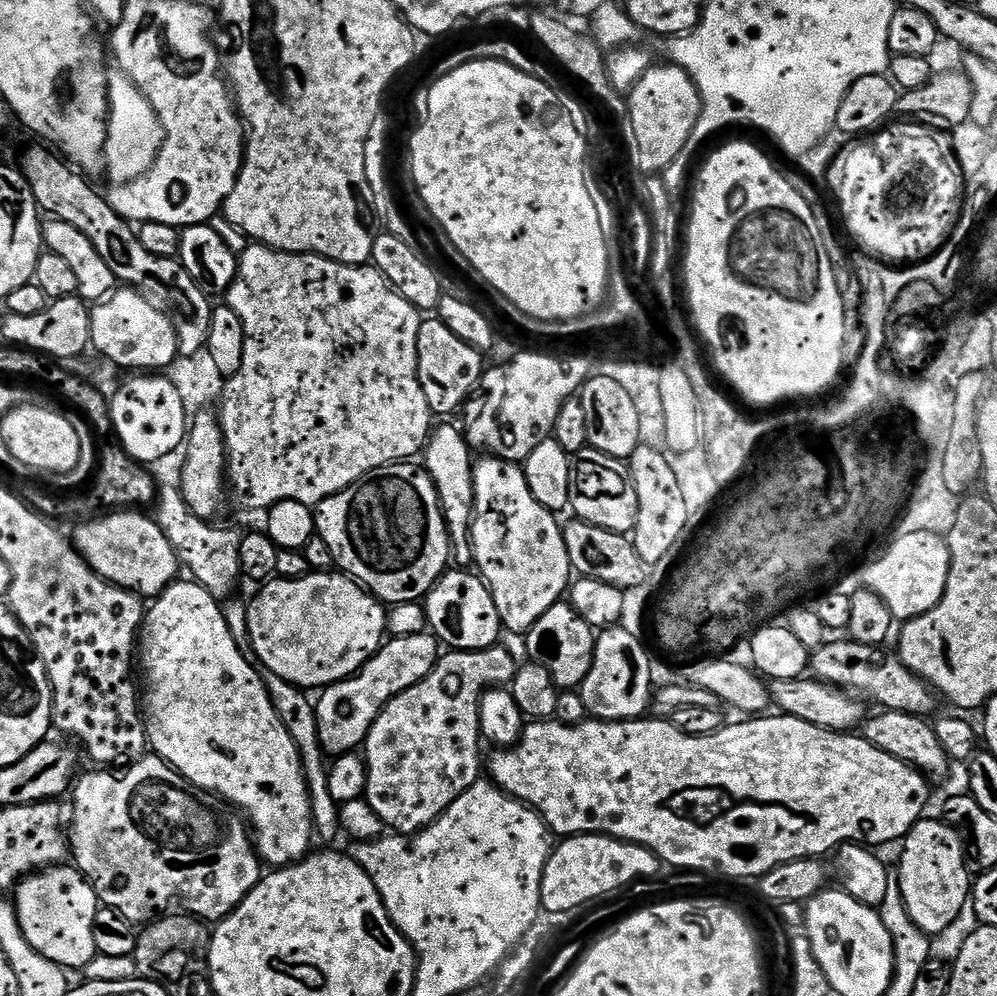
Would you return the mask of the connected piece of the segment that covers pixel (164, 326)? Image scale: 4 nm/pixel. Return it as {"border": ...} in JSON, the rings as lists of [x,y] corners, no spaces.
{"border":[[[121,287],[112,293],[107,300],[97,303],[91,309],[92,342],[91,347],[97,348],[108,360],[113,360],[120,368],[136,368],[132,370],[164,370],[177,360],[180,347],[174,326],[170,318],[162,310],[158,310],[135,288]]]}

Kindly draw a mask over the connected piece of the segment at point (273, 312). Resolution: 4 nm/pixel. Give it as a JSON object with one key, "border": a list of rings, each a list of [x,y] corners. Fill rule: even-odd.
{"border":[[[221,215],[209,220],[209,224],[238,255],[240,265],[234,282],[226,293],[228,299],[226,304],[234,310],[234,314],[238,314],[238,318],[242,318],[242,326],[246,334],[246,350],[242,350],[242,366],[238,366],[233,376],[227,377],[223,395],[218,401],[220,429],[224,435],[224,445],[228,455],[226,480],[230,485],[231,495],[233,492],[246,507],[261,508],[261,510],[272,508],[283,500],[315,506],[326,498],[346,490],[350,485],[358,483],[362,477],[368,476],[374,470],[384,468],[387,464],[408,462],[419,457],[434,428],[434,423],[432,424],[434,413],[430,410],[430,402],[426,402],[426,394],[422,394],[422,386],[418,378],[418,330],[422,323],[420,309],[406,302],[402,294],[395,292],[392,284],[375,266],[339,264],[324,256],[313,256],[306,252],[279,252],[277,248],[250,243],[243,232],[237,231],[233,224]]]}

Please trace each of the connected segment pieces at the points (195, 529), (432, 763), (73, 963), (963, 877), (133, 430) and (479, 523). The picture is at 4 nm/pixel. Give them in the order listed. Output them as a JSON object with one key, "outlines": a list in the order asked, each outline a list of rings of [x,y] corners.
{"outlines":[[[[159,488],[156,499],[158,514],[155,521],[160,529],[166,534],[167,540],[176,549],[176,556],[181,565],[191,571],[191,577],[197,583],[203,585],[213,598],[219,601],[229,599],[238,580],[242,578],[241,573],[241,538],[243,533],[232,528],[212,528],[209,521],[197,518],[197,515],[189,510],[184,498],[178,498],[180,490],[172,488]]],[[[500,647],[469,652],[445,651],[432,667],[432,672],[426,674],[422,682],[410,686],[410,690],[395,696],[382,714],[378,714],[374,726],[370,726],[370,734],[362,745],[364,762],[368,765],[364,796],[381,822],[393,833],[411,834],[427,828],[481,779],[480,699],[490,688],[511,685],[518,667],[518,660]]],[[[53,866],[24,877],[14,889],[14,903],[26,942],[65,970],[84,970],[98,953],[94,946],[94,914],[98,907],[92,884],[75,866]]],[[[921,818],[902,841],[904,849],[900,852],[900,881],[898,881],[898,887],[904,893],[904,905],[914,922],[914,926],[922,929],[925,936],[935,938],[939,932],[944,932],[951,926],[952,920],[959,918],[960,911],[963,908],[967,909],[969,907],[974,880],[968,867],[965,837],[953,825],[943,819],[940,819],[941,821],[928,819]]],[[[167,375],[133,376],[136,376],[133,380],[126,381],[116,393],[111,393],[112,432],[120,447],[125,448],[139,464],[149,466],[185,443],[190,419],[183,408],[181,395]]],[[[485,455],[483,458],[477,459],[472,466],[472,477],[474,478],[474,506],[476,509],[472,512],[472,560],[474,561],[475,571],[481,580],[488,585],[488,589],[492,591],[494,598],[494,606],[498,606],[498,614],[500,615],[500,623],[505,629],[508,628],[512,632],[520,632],[527,634],[534,626],[534,622],[538,622],[538,618],[542,618],[542,614],[546,614],[546,610],[550,610],[550,606],[561,603],[563,594],[566,592],[566,584],[564,588],[564,568],[566,572],[566,557],[564,554],[564,530],[557,513],[546,510],[546,506],[542,506],[538,502],[538,498],[534,498],[534,494],[530,494],[530,486],[526,482],[526,474],[523,467],[519,463],[511,460],[500,460],[496,456]]]]}

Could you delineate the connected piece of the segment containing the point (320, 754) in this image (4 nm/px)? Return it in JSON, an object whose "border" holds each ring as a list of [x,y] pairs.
{"border":[[[265,671],[263,677],[266,690],[270,694],[270,702],[274,702],[274,710],[278,710],[278,718],[282,718],[282,726],[290,730],[290,738],[294,738],[294,746],[298,746],[300,751],[300,761],[307,780],[308,797],[311,798],[313,831],[319,841],[321,839],[324,842],[332,842],[341,833],[340,806],[334,803],[330,795],[326,754],[318,738],[315,703],[311,699],[308,701],[307,691],[295,688],[290,682],[278,678],[278,674]]]}

